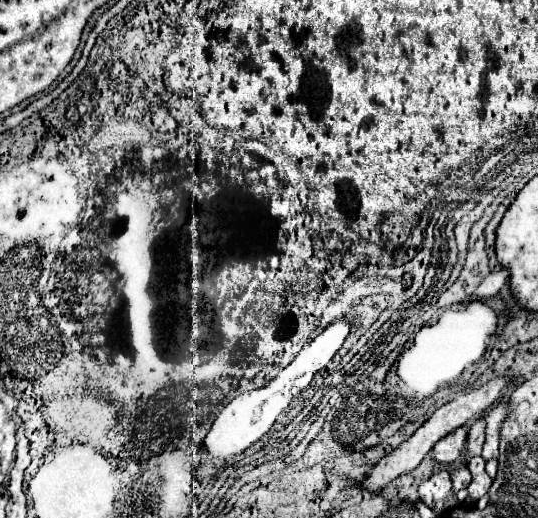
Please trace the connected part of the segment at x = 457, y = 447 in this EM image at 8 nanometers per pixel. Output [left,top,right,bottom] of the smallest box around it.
[431,427,469,465]

